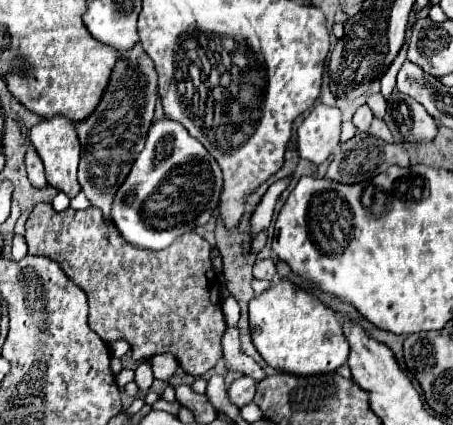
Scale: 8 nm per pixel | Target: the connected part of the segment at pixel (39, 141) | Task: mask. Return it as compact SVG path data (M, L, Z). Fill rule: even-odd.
M55 115L53 119L43 119L41 123L37 123L31 129L31 145L37 149L43 165L45 165L45 175L47 175L47 185L63 191L67 197L75 197L81 187L77 183L77 165L79 165L79 155L81 155L81 147L79 147L79 139L77 139L77 131L75 125L63 117L63 115Z

